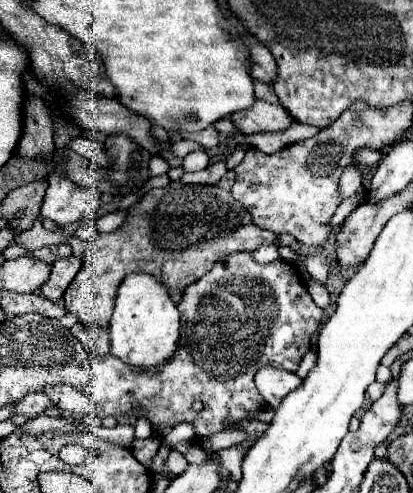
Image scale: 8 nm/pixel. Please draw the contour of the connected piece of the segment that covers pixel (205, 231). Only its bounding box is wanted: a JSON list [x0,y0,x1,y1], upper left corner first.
[64,182,278,328]

